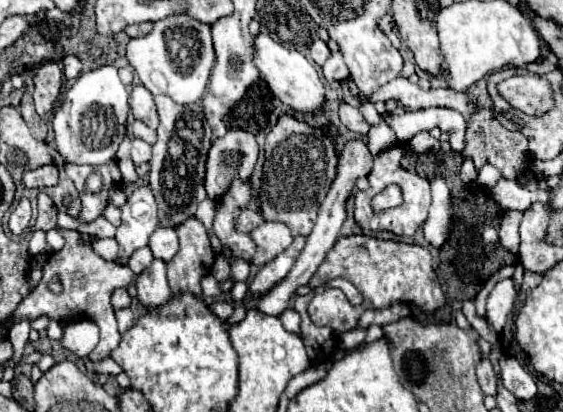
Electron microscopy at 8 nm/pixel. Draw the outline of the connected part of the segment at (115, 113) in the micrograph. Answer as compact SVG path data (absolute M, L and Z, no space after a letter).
M102 65L98 71L82 73L64 95L60 109L54 113L56 147L66 163L104 165L114 159L124 137L124 123L128 117L128 91L118 77L114 65Z

